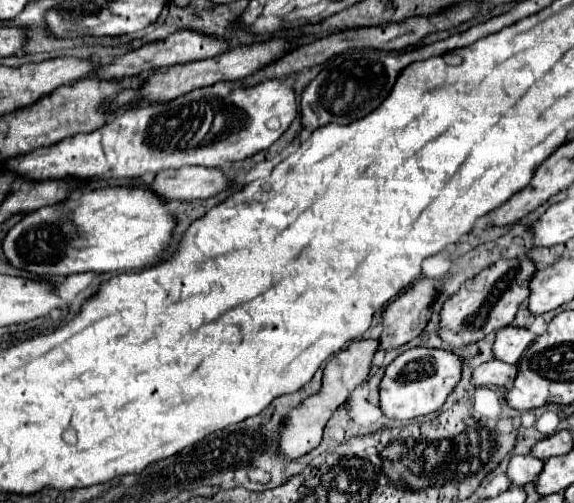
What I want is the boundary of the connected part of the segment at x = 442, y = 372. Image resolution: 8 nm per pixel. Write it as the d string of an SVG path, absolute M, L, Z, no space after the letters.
M415 347L403 351L385 371L385 377L379 385L381 395L381 411L389 419L413 419L437 411L455 385L461 381L463 371L463 357L449 349L429 349L429 347Z

